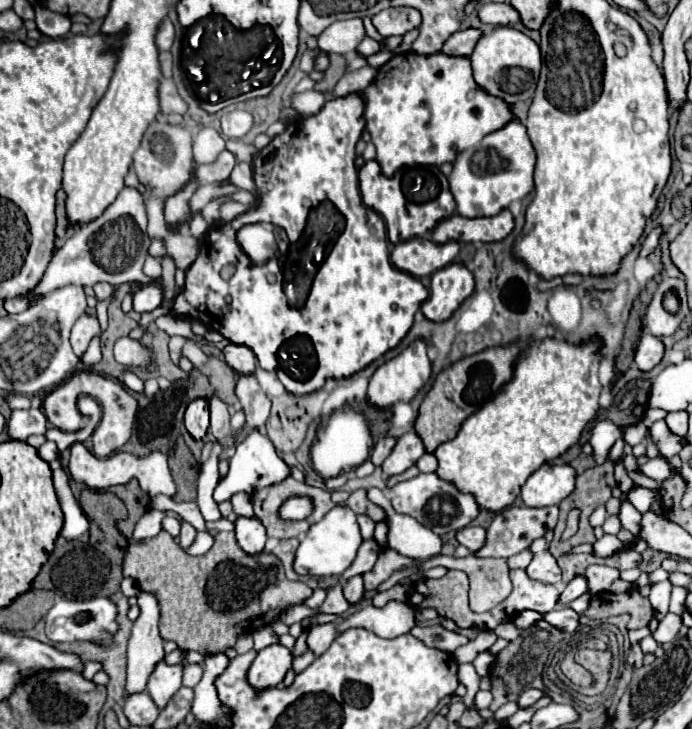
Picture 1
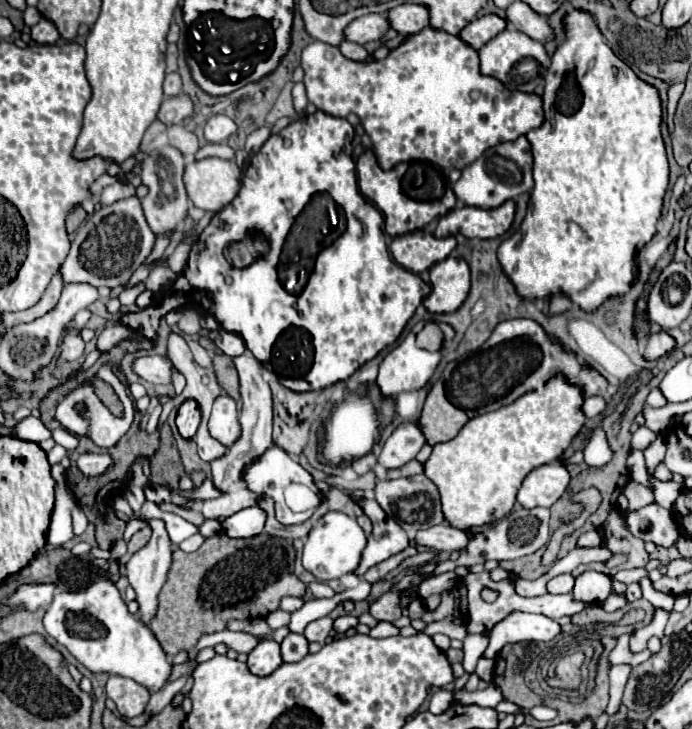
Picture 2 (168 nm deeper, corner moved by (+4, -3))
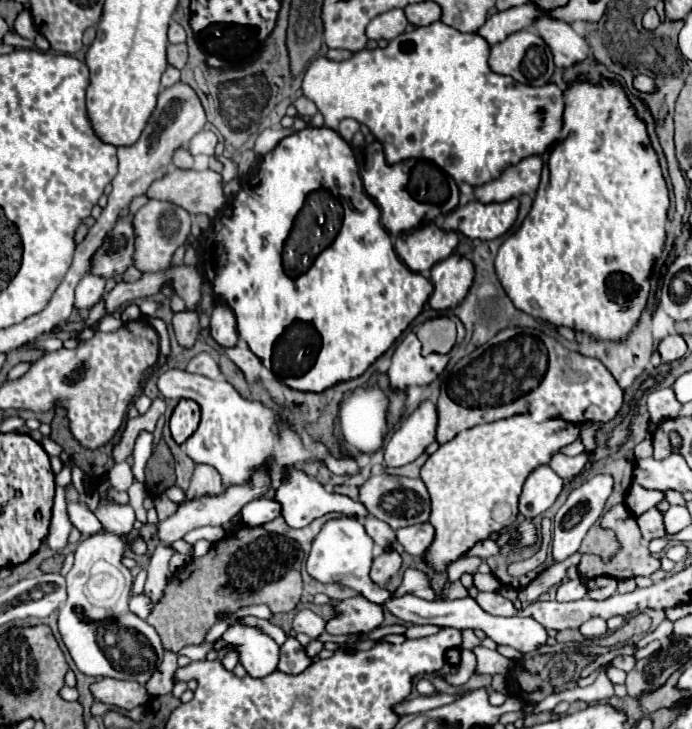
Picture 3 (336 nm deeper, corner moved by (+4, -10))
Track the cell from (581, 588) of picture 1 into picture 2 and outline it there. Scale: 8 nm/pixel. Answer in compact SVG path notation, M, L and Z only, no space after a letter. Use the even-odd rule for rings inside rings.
M586 571L580 577L576 577L572 597L582 603L602 603L612 591L612 581L604 573Z

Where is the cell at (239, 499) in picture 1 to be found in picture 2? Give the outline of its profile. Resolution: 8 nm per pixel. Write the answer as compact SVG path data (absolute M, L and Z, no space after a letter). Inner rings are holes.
M208 477L198 489L190 489L190 491L180 491L184 497L188 499L214 499L214 497L222 497L222 491L216 491L216 485L212 483L212 477Z

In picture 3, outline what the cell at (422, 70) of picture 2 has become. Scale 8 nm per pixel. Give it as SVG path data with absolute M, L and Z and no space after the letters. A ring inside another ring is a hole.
M438 20L400 34L386 48L364 48L342 62L332 62L326 56L316 58L304 74L302 92L316 102L326 128L336 130L338 122L346 116L366 124L382 142L388 164L406 158L432 160L454 180L468 182L476 188L496 180L508 166L516 166L522 158L544 154L560 138L564 124L564 94L560 86L552 82L544 86L512 82L512 78L490 70L488 54L490 46L480 34L464 34Z

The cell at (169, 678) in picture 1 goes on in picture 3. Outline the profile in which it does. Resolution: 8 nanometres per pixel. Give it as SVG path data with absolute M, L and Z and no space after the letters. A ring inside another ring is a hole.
M108 502L94 512L102 530L84 538L76 548L76 560L68 572L68 600L60 608L58 628L62 640L86 676L110 676L120 680L134 680L146 684L162 662L162 642L156 630L128 610L132 592L132 574L122 564L128 532L136 522L130 504Z

